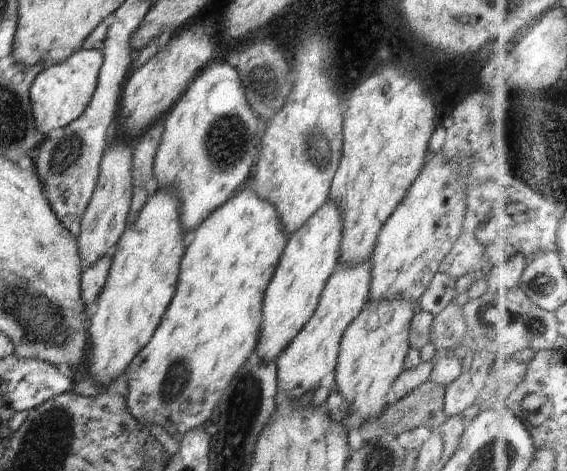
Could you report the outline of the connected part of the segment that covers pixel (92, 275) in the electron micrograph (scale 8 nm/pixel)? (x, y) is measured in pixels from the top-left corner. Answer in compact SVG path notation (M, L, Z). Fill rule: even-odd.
M108 253L103 258L99 258L93 266L87 266L85 270L82 270L81 302L89 311L94 307L101 288L105 286L111 264L112 256L111 253Z

